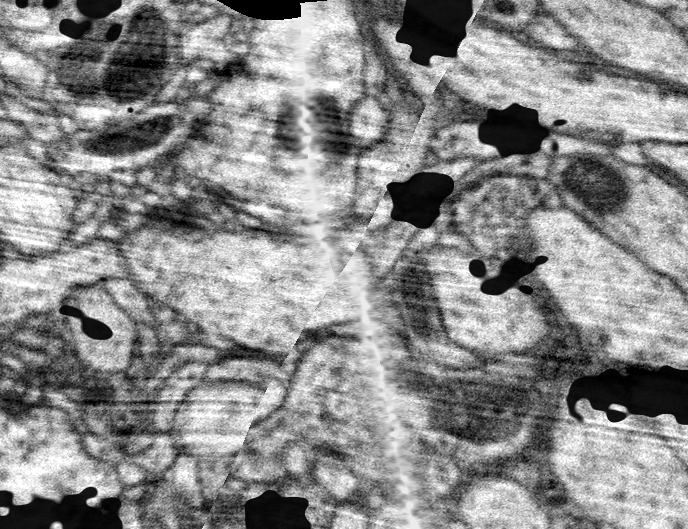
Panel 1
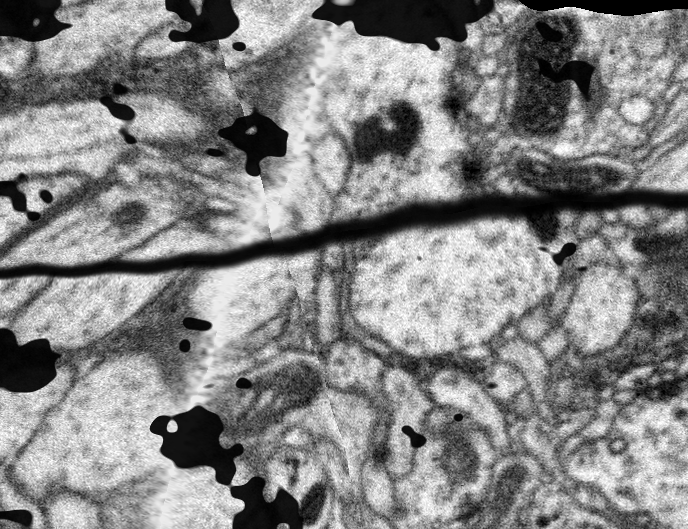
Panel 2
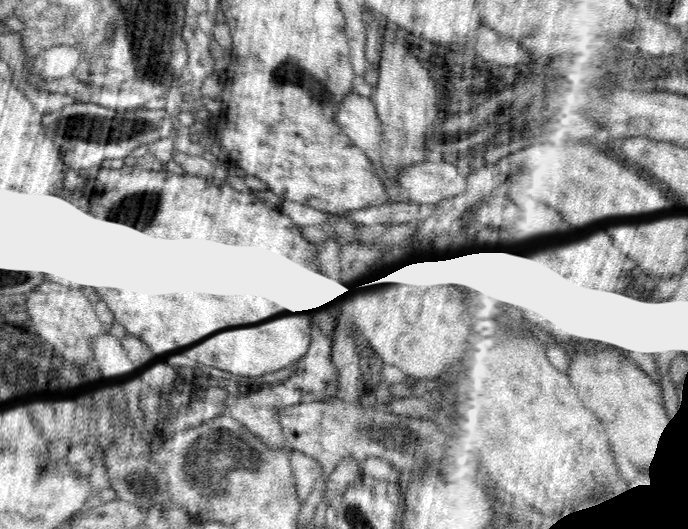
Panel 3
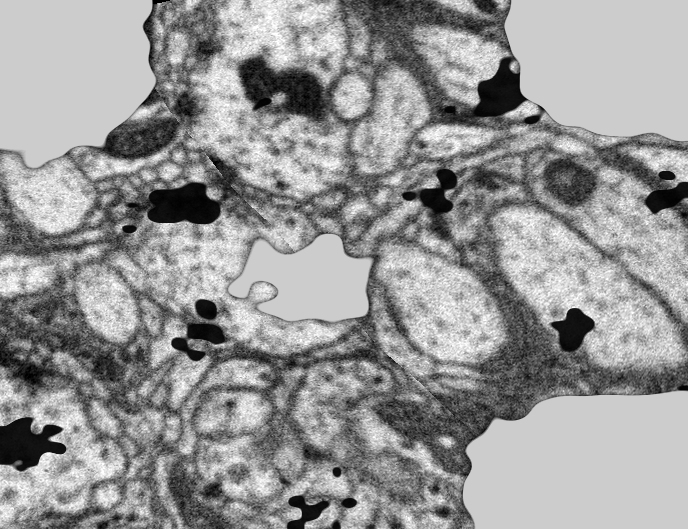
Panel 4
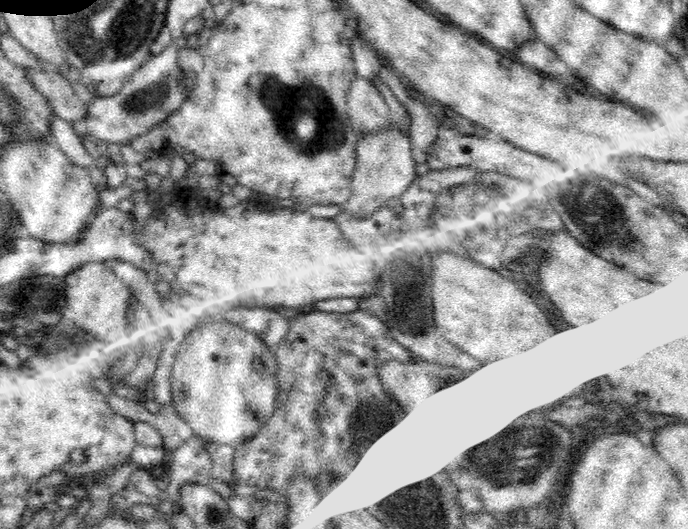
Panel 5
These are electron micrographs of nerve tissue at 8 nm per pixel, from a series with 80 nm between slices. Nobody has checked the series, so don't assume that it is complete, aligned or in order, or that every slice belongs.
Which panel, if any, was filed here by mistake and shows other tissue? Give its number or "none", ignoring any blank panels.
none

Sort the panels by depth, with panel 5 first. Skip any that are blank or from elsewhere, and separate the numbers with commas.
5, 1, 4, 2, 3

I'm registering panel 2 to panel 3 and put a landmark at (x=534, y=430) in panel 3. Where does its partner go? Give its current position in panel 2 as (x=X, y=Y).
(x=124, y=412)

